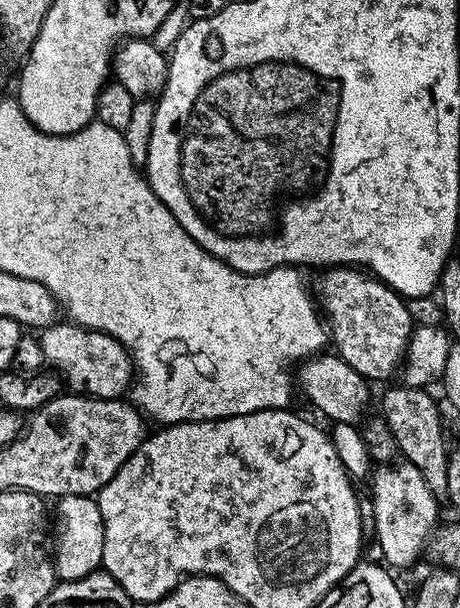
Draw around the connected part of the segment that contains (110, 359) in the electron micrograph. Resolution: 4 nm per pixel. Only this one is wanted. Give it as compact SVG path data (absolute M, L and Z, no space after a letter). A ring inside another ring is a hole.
M57 322L43 329L38 339L45 361L59 373L67 387L68 384L72 387L69 389L73 393L97 396L100 400L115 400L129 391L134 379L134 361L124 349L124 344L110 334L75 322Z

